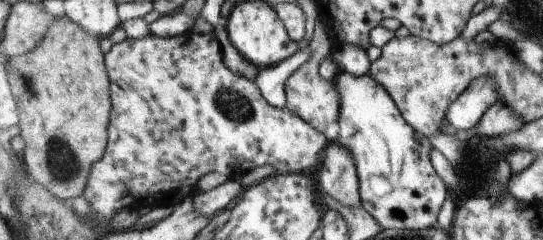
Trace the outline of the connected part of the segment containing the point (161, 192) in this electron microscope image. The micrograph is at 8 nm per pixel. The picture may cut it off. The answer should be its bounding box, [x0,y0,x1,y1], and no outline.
[85,30,332,222]

